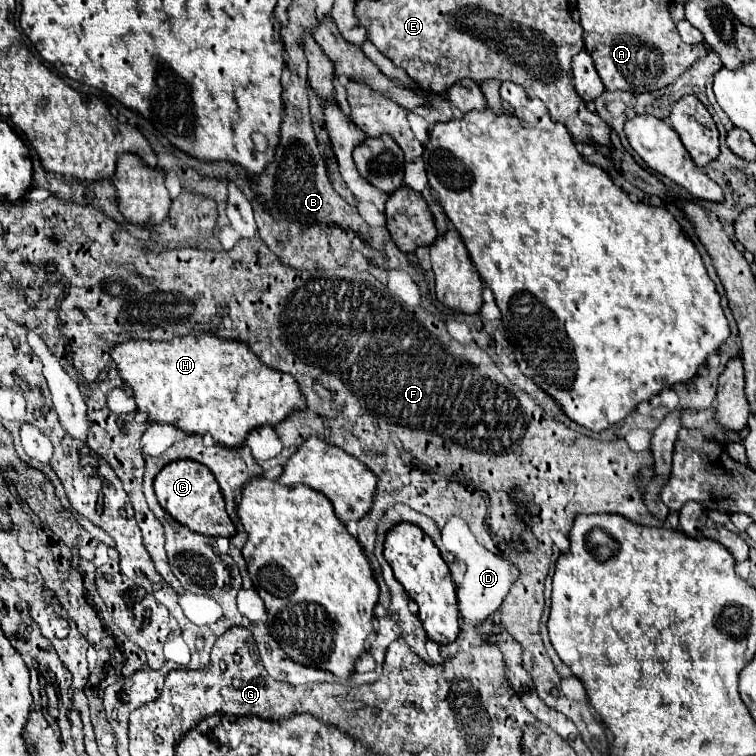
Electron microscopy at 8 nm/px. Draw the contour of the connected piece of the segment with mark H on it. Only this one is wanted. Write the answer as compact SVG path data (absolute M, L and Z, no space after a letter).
M215 335L201 337L175 337L171 341L143 341L131 339L117 343L111 349L111 359L117 365L119 377L133 391L137 411L147 413L147 423L173 425L187 435L209 433L221 445L241 445L247 433L261 425L281 423L293 409L303 409L305 399L287 373L265 367L257 355L241 341L225 341Z

